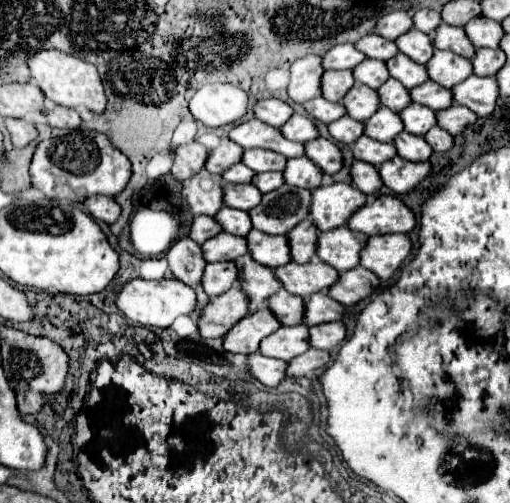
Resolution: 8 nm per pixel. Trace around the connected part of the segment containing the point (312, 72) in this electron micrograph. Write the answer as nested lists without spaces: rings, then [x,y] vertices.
[[[305,55],[291,65],[291,81],[289,81],[289,97],[297,103],[311,101],[321,97],[321,77],[325,69],[321,63],[321,55]]]

